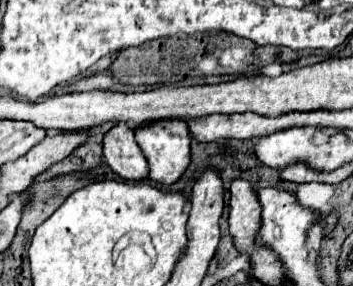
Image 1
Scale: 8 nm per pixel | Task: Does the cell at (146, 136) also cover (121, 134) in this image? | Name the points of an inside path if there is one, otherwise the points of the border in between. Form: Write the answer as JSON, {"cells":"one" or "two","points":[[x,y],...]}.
{"cells":"two","points":[[134,130],[135,139],[145,159],[147,159],[150,169],[148,177]]}

